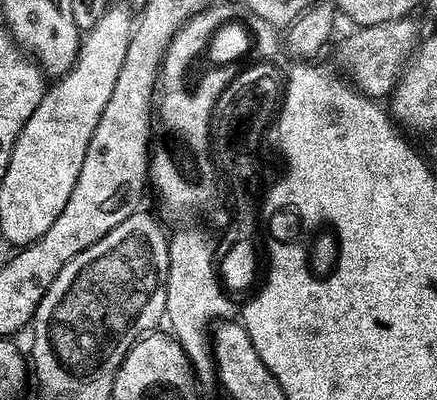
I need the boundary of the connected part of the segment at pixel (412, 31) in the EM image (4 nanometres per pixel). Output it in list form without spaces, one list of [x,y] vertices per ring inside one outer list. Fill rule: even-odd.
[[[405,17],[394,21],[382,21],[382,25],[356,27],[336,47],[336,59],[348,67],[347,82],[360,94],[377,101],[391,96],[400,72],[408,66],[418,42],[415,18]]]

